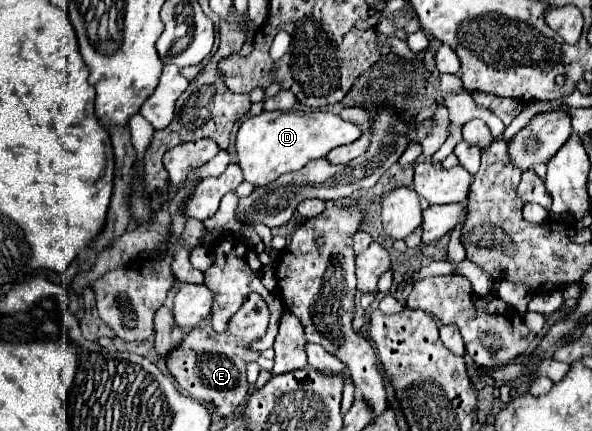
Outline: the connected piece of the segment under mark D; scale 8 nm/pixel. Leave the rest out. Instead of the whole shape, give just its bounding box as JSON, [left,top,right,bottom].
[237,110,361,186]

